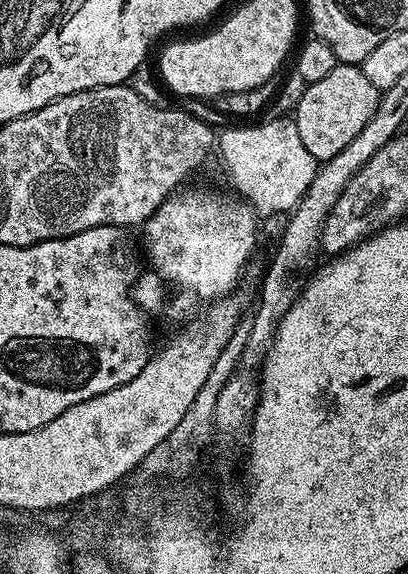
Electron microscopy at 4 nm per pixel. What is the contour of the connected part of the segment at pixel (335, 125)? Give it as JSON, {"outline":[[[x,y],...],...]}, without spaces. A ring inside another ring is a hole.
{"outline":[[[341,63],[324,79],[305,86],[301,91],[292,120],[296,123],[296,131],[300,131],[304,148],[319,163],[332,159],[360,134],[372,119],[380,96],[380,91],[372,87],[361,67]]]}

